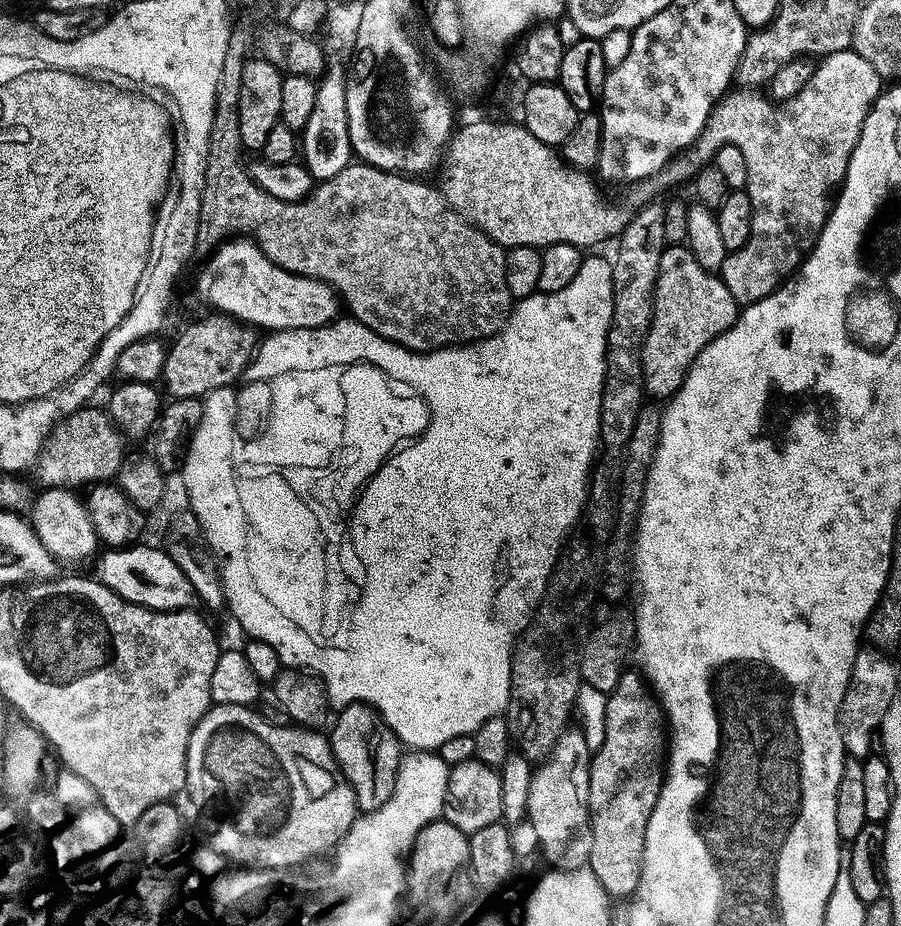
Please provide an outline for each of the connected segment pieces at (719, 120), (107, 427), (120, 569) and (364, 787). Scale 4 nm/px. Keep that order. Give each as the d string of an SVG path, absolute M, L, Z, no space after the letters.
M849 50L823 57L809 84L794 99L784 103L773 102L760 90L736 91L729 91L713 108L694 143L687 149L689 152L681 160L671 161L668 176L664 176L664 184L672 184L679 189L687 180L688 183L695 181L698 169L715 161L718 145L742 150L748 175L746 191L752 203L752 232L744 246L728 253L718 275L724 281L726 290L734 294L736 303L747 306L774 295L781 284L799 269L805 251L804 243L808 239L811 241L824 228L830 215L830 205L848 177L848 164L860 141L860 133L864 131L868 113L876 105L876 99L882 91L882 81L878 70L874 70L866 58L859 56L855 50Z
M87 406L55 429L38 461L38 473L45 489L91 489L115 481L126 463L126 437L107 411Z
M133 546L105 551L99 557L100 583L114 590L126 602L155 612L183 612L191 609L197 603L196 591L190 584L190 578L182 574L178 562L174 562L174 558L170 558L167 551L160 549L159 552L156 548L144 547Z
M352 704L337 716L340 717L330 731L334 758L354 790L361 813L382 810L394 794L402 759L401 742L382 717L366 704Z

